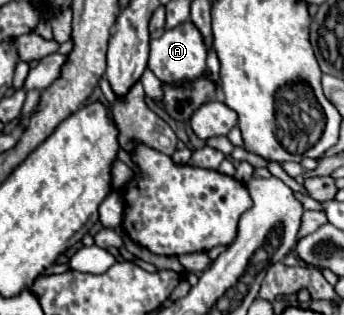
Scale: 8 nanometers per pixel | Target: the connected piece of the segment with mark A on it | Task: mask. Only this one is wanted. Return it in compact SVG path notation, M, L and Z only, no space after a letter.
M185 21L175 29L165 31L159 39L151 41L147 67L163 83L179 83L191 77L199 77L205 71L205 59L207 59L207 45L203 41L201 31L191 21Z

